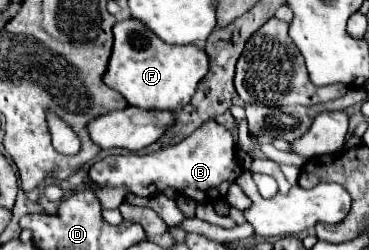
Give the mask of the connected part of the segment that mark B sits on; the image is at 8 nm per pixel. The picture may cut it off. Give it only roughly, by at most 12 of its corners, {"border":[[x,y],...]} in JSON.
{"border":[[203,123],[149,155],[93,163],[99,187],[225,199],[243,173],[233,135]]}

